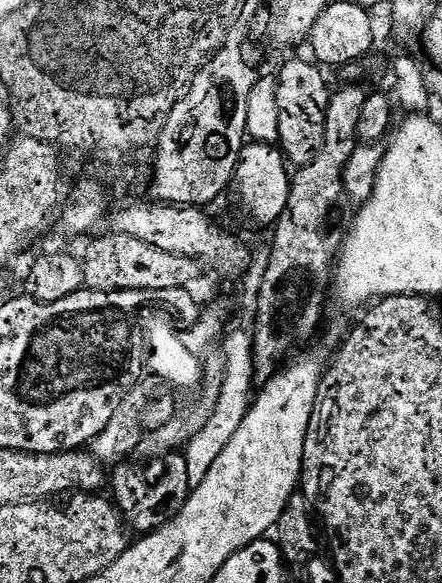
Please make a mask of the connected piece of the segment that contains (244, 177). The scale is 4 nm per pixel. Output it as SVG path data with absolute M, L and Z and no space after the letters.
M251 142L238 151L233 176L225 198L236 204L242 222L253 228L251 230L262 229L259 228L261 226L274 225L278 217L285 212L286 203L289 201L291 179L286 164L281 150L270 143Z

